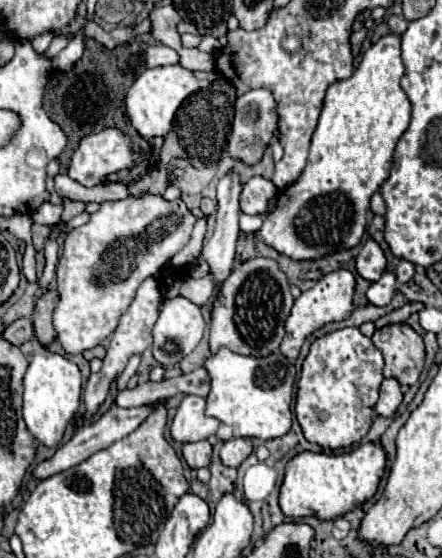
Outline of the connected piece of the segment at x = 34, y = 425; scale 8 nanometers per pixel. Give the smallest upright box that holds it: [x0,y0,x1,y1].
[23,350,82,446]

